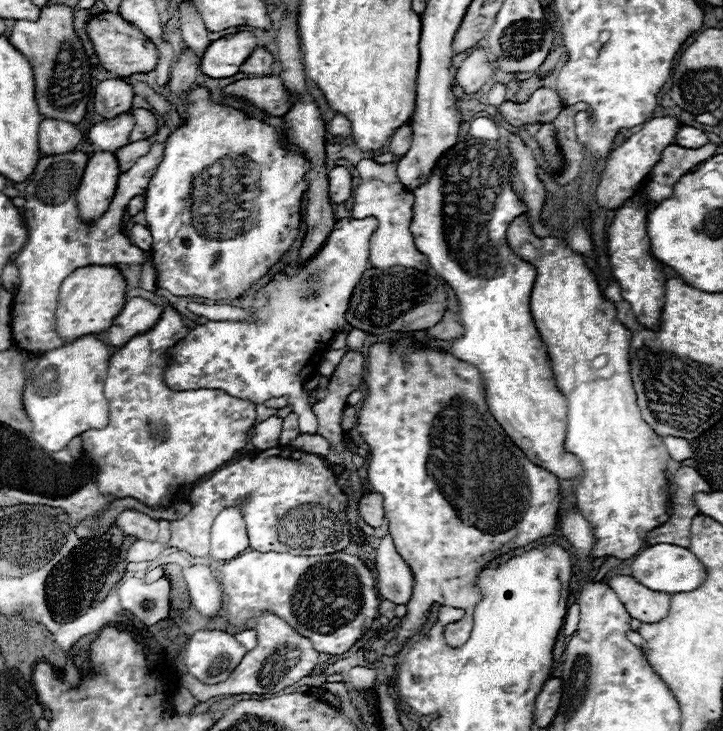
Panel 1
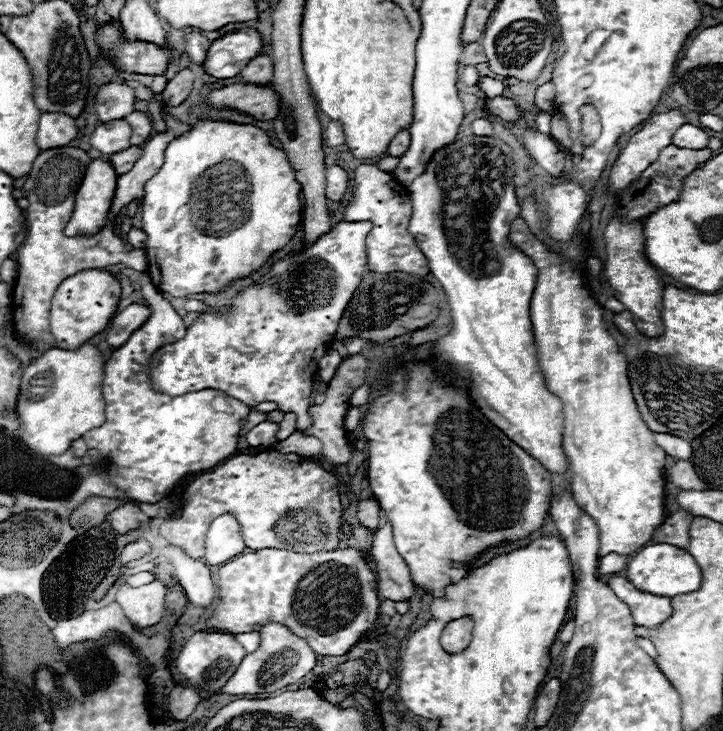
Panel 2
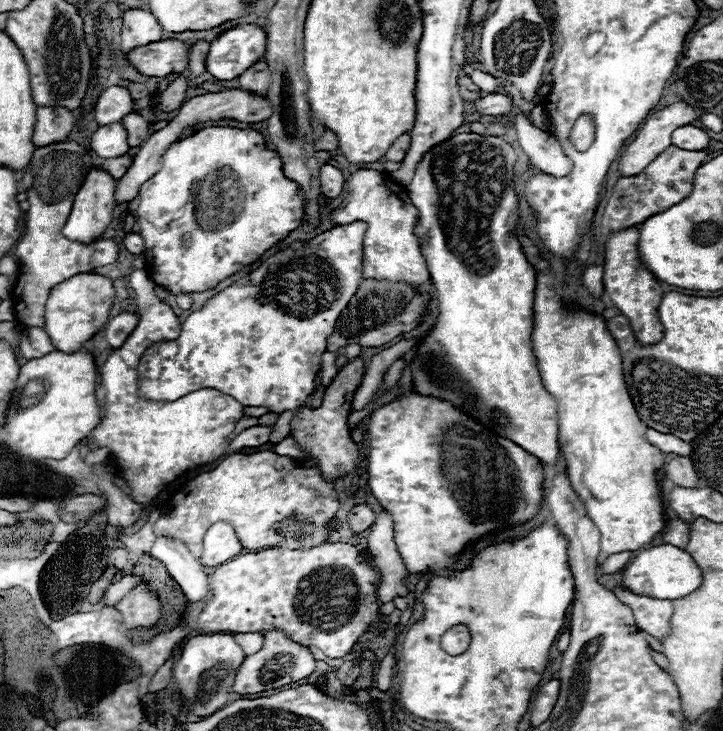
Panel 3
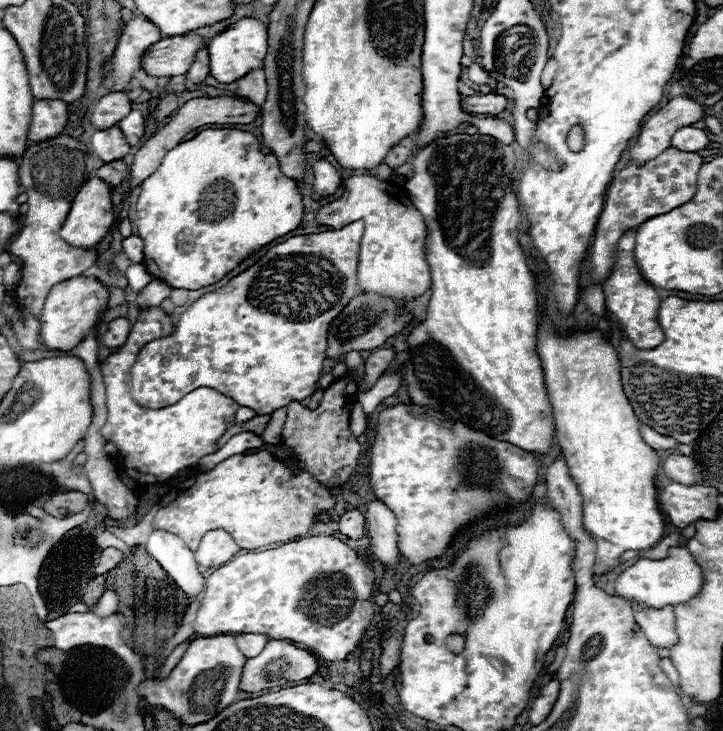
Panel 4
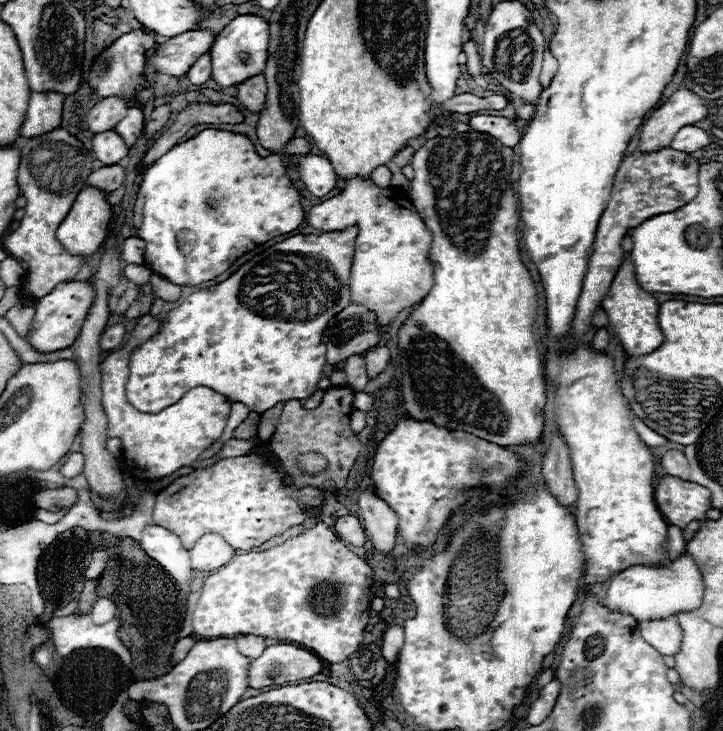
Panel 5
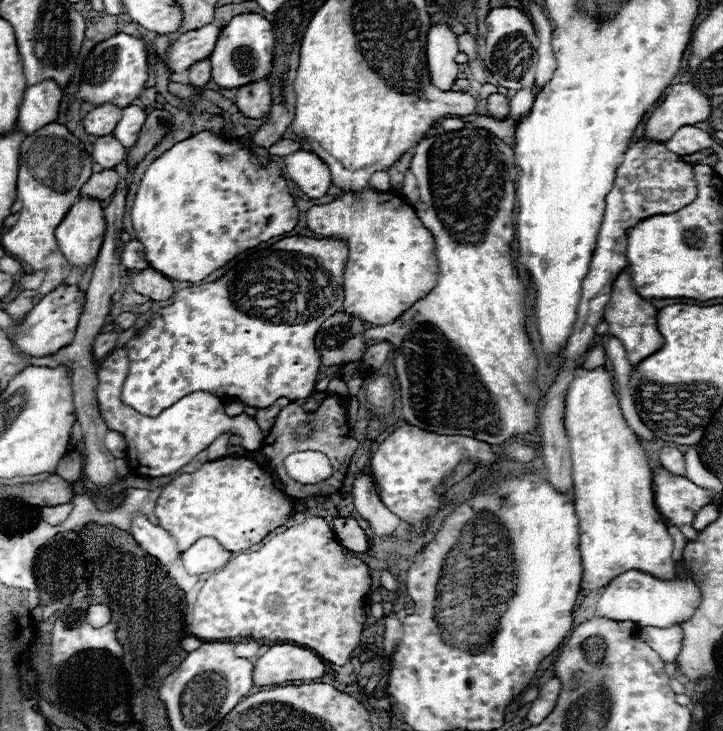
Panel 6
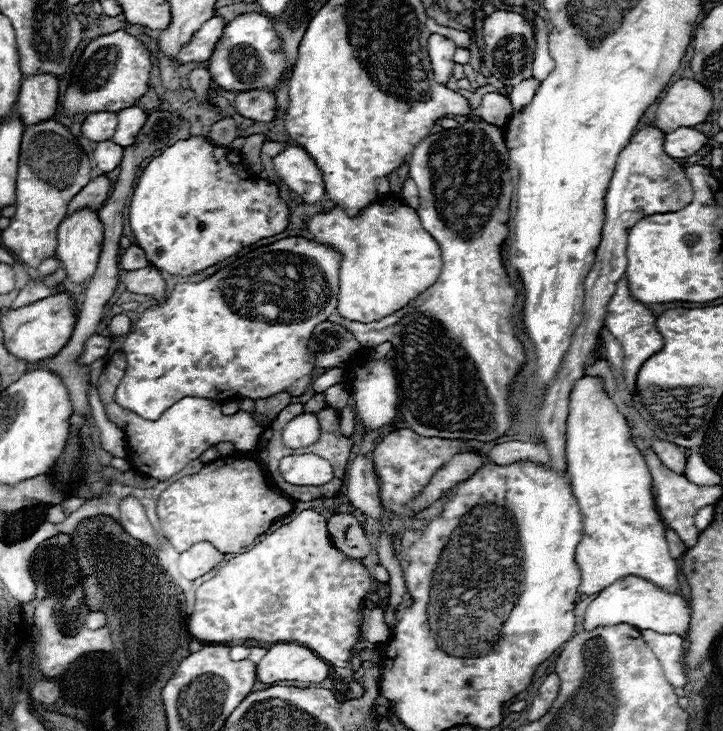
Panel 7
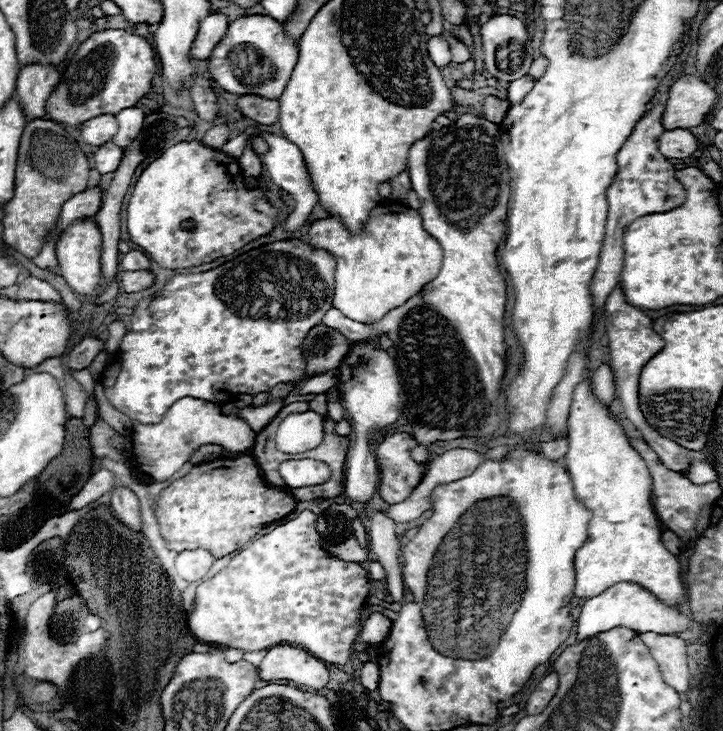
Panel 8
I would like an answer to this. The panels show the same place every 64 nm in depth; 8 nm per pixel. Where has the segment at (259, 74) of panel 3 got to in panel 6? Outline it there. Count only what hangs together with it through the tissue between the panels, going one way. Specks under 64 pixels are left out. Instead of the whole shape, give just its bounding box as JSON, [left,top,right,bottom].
[236,80,272,118]

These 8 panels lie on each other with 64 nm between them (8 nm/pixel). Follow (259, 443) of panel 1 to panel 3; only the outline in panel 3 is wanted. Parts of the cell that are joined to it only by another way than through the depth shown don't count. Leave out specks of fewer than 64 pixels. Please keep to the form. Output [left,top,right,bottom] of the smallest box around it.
[226,426,272,454]

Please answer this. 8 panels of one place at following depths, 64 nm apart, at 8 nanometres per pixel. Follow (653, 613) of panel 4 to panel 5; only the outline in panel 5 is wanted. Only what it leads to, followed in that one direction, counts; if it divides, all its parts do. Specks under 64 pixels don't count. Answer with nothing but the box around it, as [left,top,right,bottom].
[638,616,682,656]

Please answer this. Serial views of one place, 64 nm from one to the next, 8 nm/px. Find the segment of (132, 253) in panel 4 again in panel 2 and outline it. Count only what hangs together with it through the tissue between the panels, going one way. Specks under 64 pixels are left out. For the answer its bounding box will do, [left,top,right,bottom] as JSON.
[126,228,148,248]

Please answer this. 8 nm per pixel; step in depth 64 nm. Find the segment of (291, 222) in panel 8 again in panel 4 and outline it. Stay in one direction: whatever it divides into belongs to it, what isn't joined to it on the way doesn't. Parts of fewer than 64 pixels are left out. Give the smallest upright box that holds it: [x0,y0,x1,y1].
[310,160,342,196]

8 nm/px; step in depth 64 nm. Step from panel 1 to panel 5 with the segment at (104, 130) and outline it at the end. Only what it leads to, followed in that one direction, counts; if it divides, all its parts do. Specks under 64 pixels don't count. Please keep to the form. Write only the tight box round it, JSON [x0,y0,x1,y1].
[92,130,130,164]

